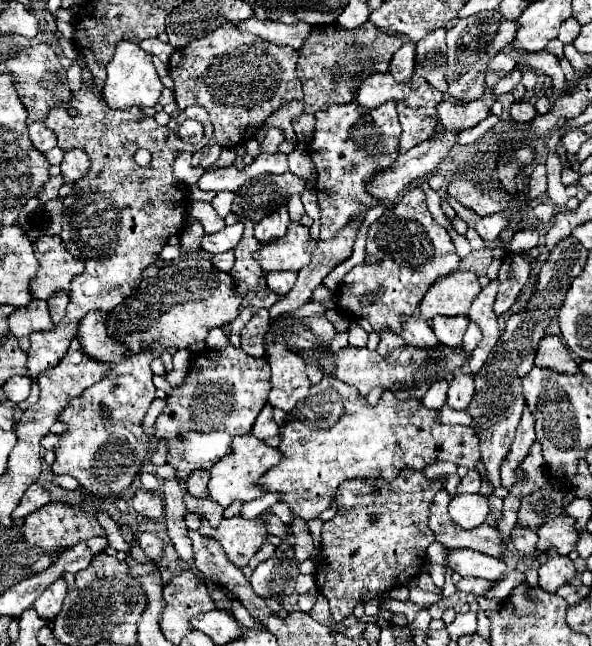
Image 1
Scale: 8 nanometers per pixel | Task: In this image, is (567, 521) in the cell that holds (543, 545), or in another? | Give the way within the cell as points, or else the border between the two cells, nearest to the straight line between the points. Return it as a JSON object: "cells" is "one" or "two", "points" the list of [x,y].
{"cells":"one","points":[[551,532]]}

